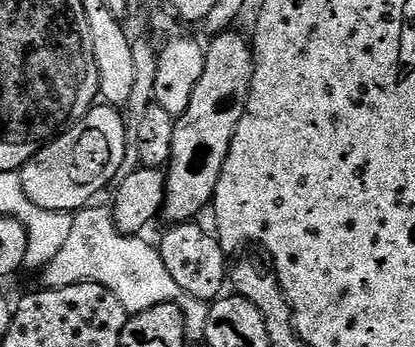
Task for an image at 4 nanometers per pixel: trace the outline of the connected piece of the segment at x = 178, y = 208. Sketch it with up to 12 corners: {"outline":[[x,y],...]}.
{"outline":[[223,31],[175,119],[164,223],[212,205],[255,71]]}

